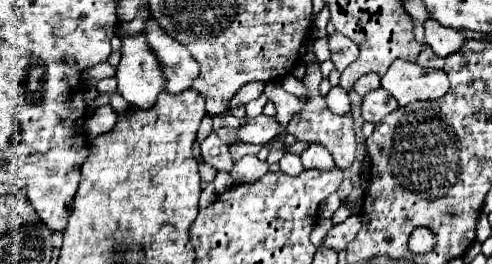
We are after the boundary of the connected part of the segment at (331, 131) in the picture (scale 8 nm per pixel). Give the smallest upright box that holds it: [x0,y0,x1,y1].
[288,41,356,169]

